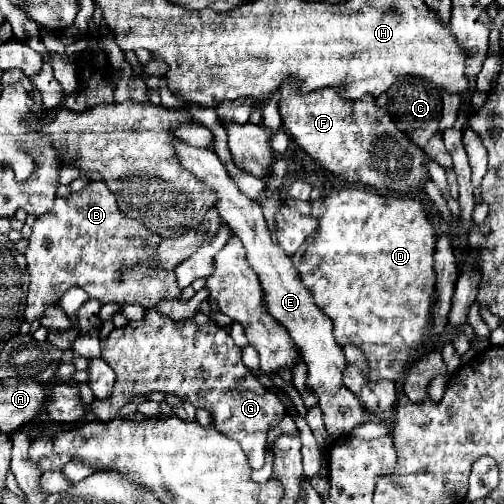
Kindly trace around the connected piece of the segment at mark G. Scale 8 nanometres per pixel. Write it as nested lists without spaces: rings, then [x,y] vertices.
[[[149,309],[145,319],[113,329],[103,339],[101,359],[113,367],[115,387],[109,399],[95,399],[89,405],[95,419],[111,421],[117,417],[119,409],[137,395],[153,391],[175,395],[181,401],[197,403],[197,409],[207,409],[215,417],[217,429],[245,449],[251,467],[263,467],[267,431],[283,419],[285,405],[275,393],[263,389],[263,385],[243,365],[241,347],[233,343],[227,327],[219,327],[209,319],[209,315],[193,315],[175,321]]]

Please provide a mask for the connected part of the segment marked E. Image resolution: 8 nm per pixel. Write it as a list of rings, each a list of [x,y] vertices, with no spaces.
[[[177,143],[177,157],[181,159],[183,167],[189,167],[189,171],[193,171],[193,175],[199,175],[199,179],[205,181],[217,193],[215,207],[217,207],[221,219],[231,227],[231,231],[245,245],[249,265],[257,273],[259,283],[265,291],[265,301],[267,301],[269,313],[279,323],[285,323],[295,345],[301,349],[303,361],[309,369],[307,387],[319,397],[319,407],[323,411],[323,421],[325,421],[327,433],[333,437],[349,435],[357,425],[361,425],[369,419],[369,413],[361,407],[359,399],[341,381],[343,371],[345,371],[345,355],[343,355],[343,349],[337,347],[337,343],[333,339],[331,319],[325,317],[325,313],[313,301],[311,291],[303,285],[297,269],[293,267],[291,257],[281,249],[281,245],[277,245],[271,239],[271,231],[269,231],[269,225],[263,217],[259,203],[239,191],[235,181],[229,179],[227,169],[219,161],[219,157],[211,149],[191,147],[185,143]]]

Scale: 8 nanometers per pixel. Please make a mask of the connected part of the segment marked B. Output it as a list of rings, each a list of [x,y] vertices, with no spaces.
[[[91,181],[83,191],[71,193],[69,197],[57,197],[53,211],[37,217],[33,233],[29,237],[29,249],[25,253],[29,265],[29,295],[25,319],[41,319],[47,303],[57,305],[61,295],[69,287],[83,287],[89,297],[99,299],[101,303],[139,303],[143,307],[153,307],[157,299],[177,299],[175,273],[169,275],[117,275],[141,259],[149,259],[149,251],[157,249],[161,237],[149,233],[145,227],[139,227],[135,219],[119,213],[115,197],[103,183]]]

